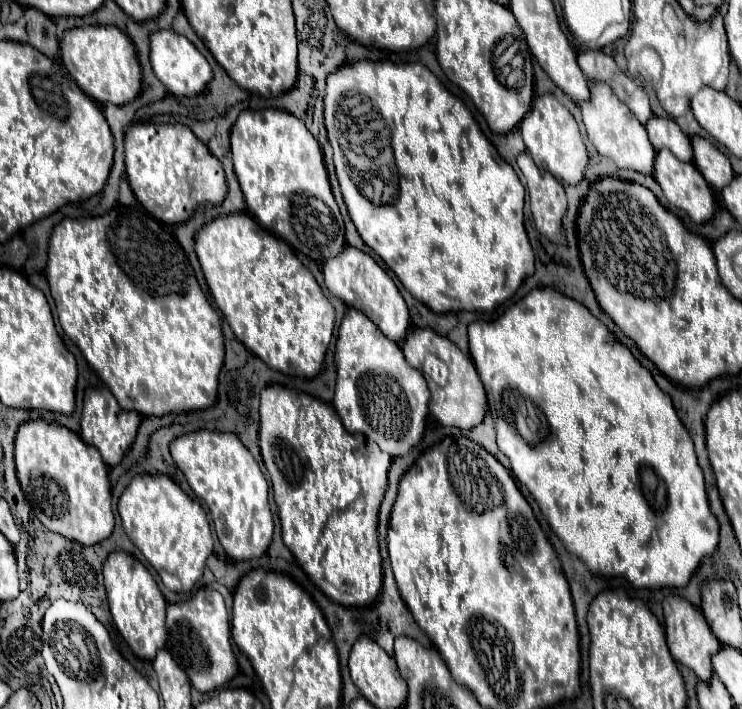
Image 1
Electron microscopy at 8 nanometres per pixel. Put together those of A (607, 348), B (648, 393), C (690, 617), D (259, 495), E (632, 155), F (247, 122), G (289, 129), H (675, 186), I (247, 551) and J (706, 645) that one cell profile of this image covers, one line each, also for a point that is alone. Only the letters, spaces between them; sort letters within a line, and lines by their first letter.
A B
C J
D I
E
F G
H

